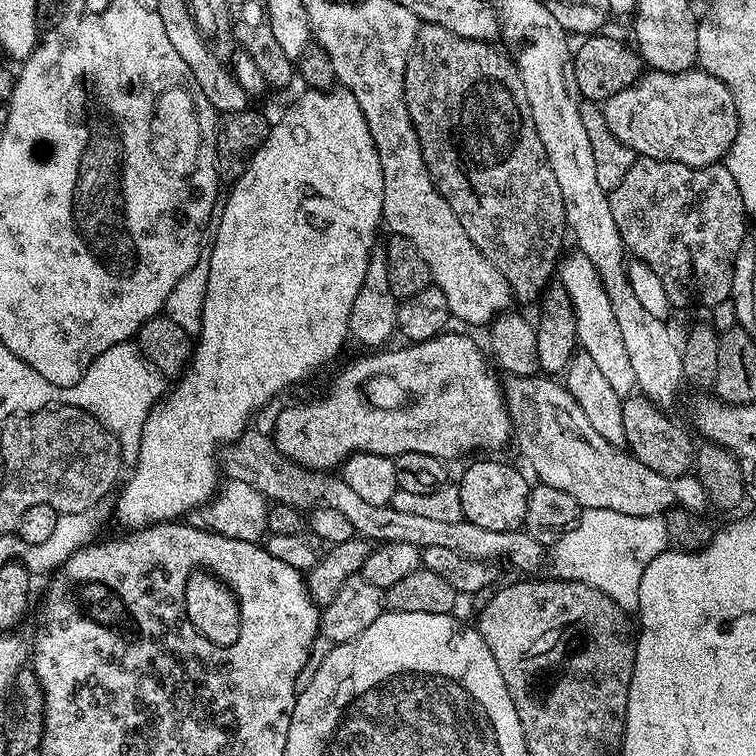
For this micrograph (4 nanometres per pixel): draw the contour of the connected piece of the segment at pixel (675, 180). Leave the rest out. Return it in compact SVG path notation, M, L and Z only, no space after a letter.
M637 155L626 178L622 178L620 185L608 193L608 201L610 214L614 214L614 226L618 226L625 249L631 255L633 252L639 263L650 266L650 270L662 278L666 298L670 298L673 309L679 310L687 304L705 304L712 308L731 297L734 258L746 239L746 213L742 194L738 194L738 182L734 182L734 174L730 174L727 166L717 162L695 168L682 162Z

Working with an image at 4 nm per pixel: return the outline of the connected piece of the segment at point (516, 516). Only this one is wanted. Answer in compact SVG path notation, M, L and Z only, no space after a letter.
M476 458L476 460L458 479L460 497L462 498L462 514L469 524L482 526L487 532L515 533L514 530L523 529L530 491L529 477L503 464L496 458Z

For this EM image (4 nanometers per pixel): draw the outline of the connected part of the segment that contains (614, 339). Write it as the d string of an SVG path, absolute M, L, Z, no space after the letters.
M572 250L558 264L558 282L569 294L573 310L577 316L577 338L579 347L598 366L599 372L614 386L621 398L629 395L636 388L634 366L630 366L630 354L626 354L626 345L622 342L622 330L618 330L618 318L614 318L614 310L610 306L610 298L600 281L598 270L580 251Z

